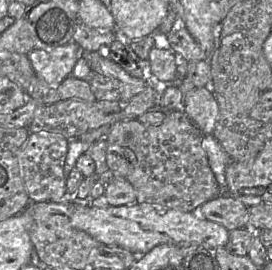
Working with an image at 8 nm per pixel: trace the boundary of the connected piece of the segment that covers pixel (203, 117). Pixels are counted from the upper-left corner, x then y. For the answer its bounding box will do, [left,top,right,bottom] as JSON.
[185,87,219,135]

